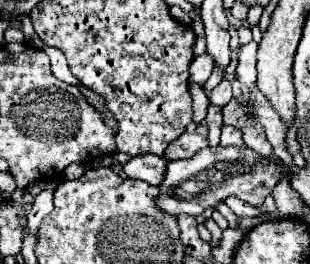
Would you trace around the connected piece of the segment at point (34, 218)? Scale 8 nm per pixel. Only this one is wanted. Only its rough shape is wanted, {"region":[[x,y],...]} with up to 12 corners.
{"region":[[44,189],[28,215],[36,235],[42,219],[52,211],[52,189]]}

